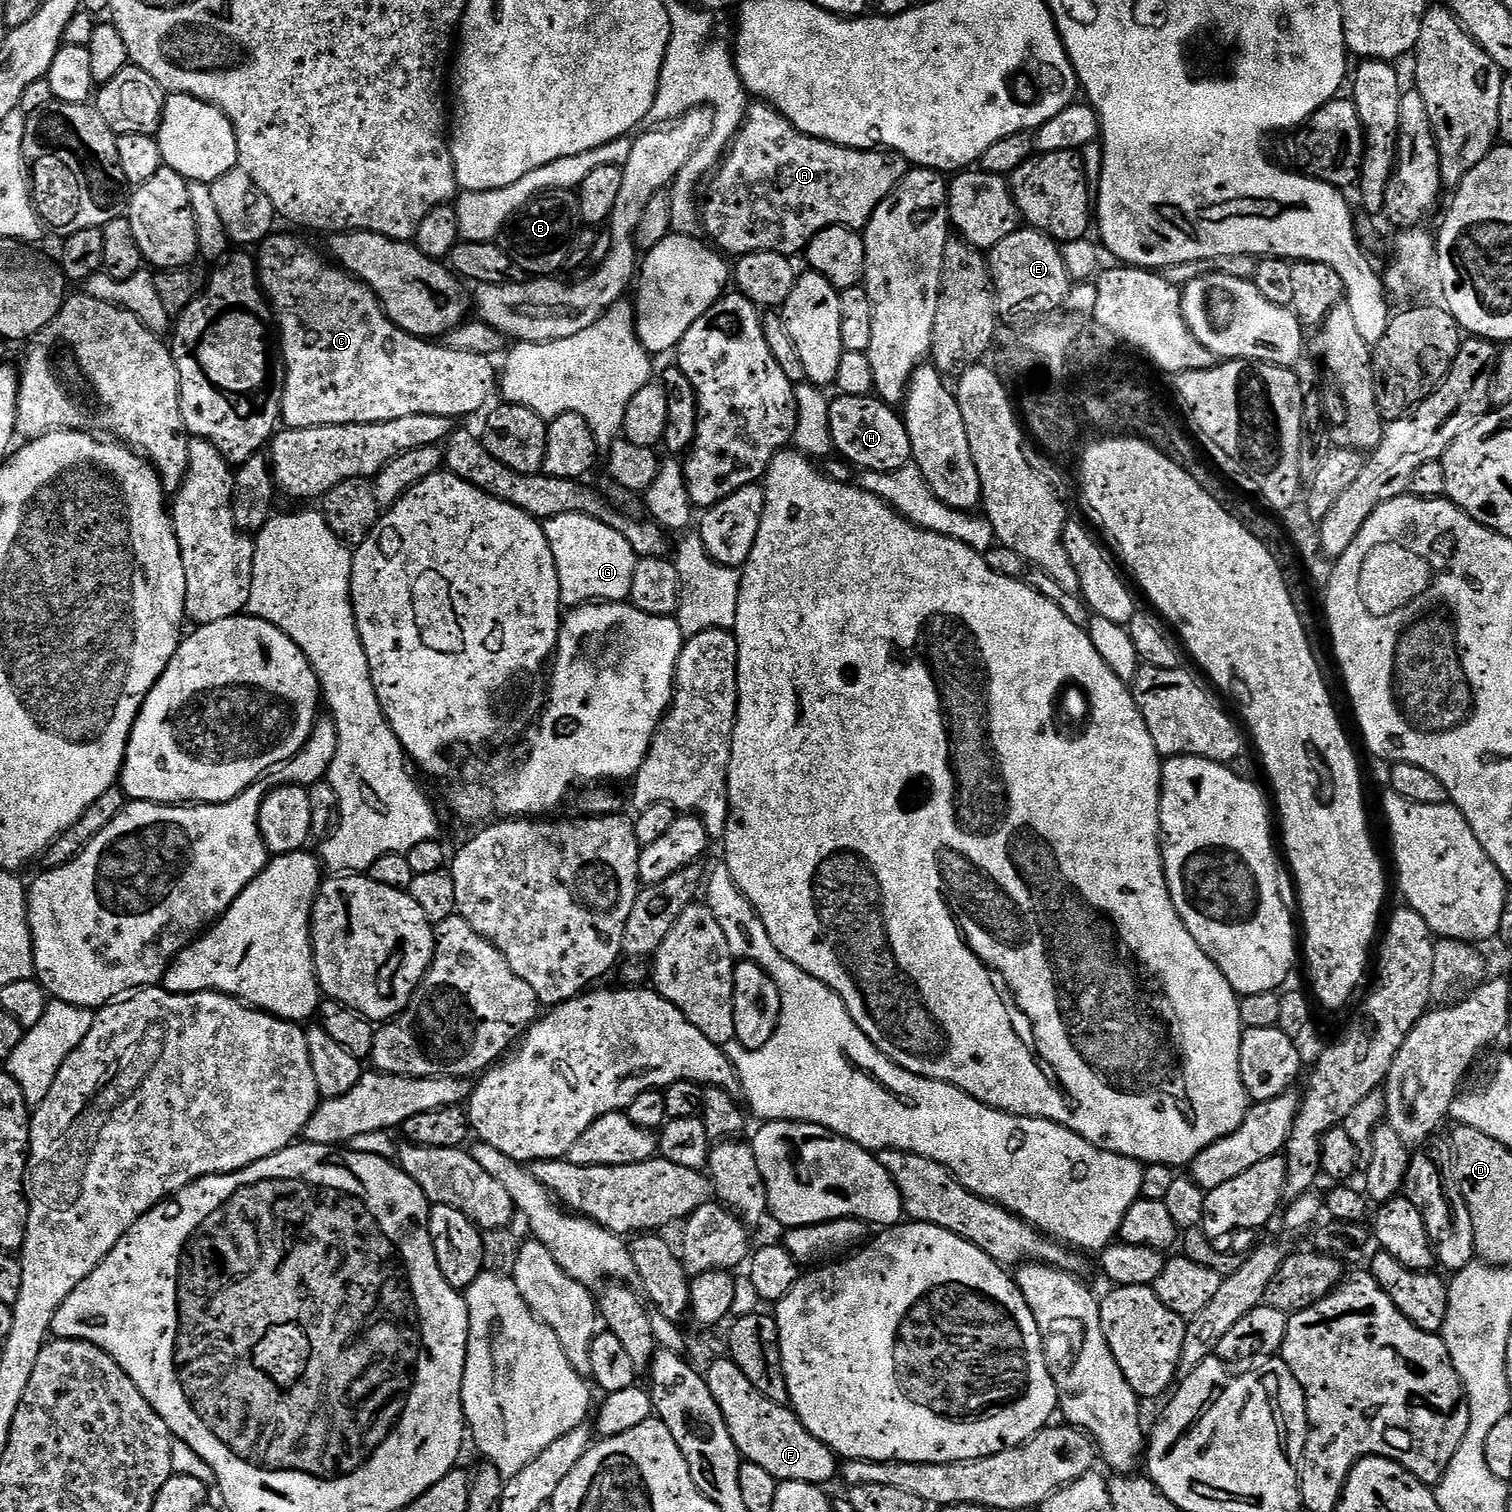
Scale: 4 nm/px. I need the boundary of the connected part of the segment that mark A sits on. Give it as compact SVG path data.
M752 102L744 115L740 133L732 139L732 147L724 153L720 167L707 185L708 193L707 188L703 193L702 228L708 231L707 239L729 257L777 252L792 258L795 252L803 253L822 230L839 227L863 229L874 210L878 210L880 203L898 187L908 171L910 161L901 152L844 148L829 140L807 136L771 104Z

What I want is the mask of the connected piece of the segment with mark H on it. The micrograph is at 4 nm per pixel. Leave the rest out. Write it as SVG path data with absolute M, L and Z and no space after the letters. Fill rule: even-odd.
M837 395L835 399L829 403L828 409L832 446L837 453L840 451L864 472L897 472L899 468L909 467L912 460L910 434L901 413L893 405L885 404L875 395Z

